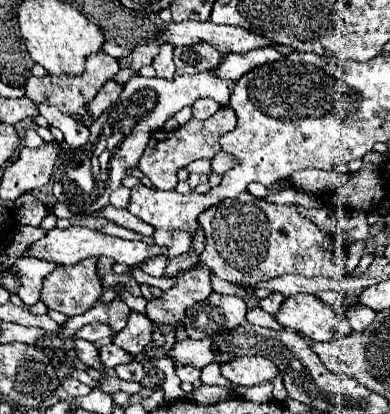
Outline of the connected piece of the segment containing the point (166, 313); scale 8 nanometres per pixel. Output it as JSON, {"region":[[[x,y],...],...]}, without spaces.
{"region":[[[193,267],[189,271],[179,273],[179,281],[173,289],[163,291],[159,299],[147,303],[147,317],[157,321],[159,325],[173,325],[175,329],[183,327],[185,309],[193,303],[207,299],[211,295],[209,269]]]}

